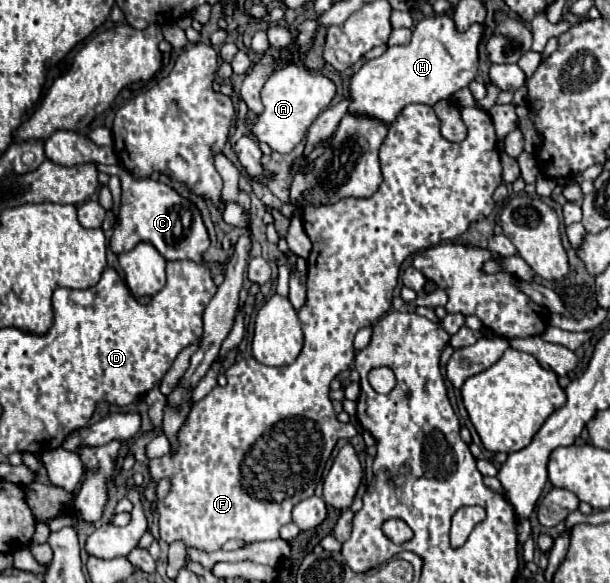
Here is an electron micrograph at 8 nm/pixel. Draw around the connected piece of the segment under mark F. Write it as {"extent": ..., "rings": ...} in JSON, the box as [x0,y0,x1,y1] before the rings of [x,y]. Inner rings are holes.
{"extent":[143,105,501,553],"rings":[[[407,105],[389,127],[389,135],[379,149],[383,171],[379,191],[367,199],[343,199],[335,205],[305,207],[301,219],[313,249],[307,259],[307,305],[299,311],[305,335],[303,351],[287,367],[267,367],[253,357],[231,365],[225,373],[227,387],[213,387],[207,397],[193,405],[177,431],[177,451],[149,461],[151,483],[143,489],[143,497],[155,501],[161,513],[163,541],[183,541],[189,547],[211,553],[229,539],[247,543],[277,539],[279,529],[291,523],[291,509],[315,493],[337,441],[357,435],[351,423],[337,421],[329,399],[331,379],[355,359],[353,339],[357,331],[389,311],[399,267],[407,257],[441,241],[455,239],[467,231],[469,223],[485,219],[495,207],[493,191],[501,185],[501,159],[491,117],[475,107],[461,109],[461,117],[469,133],[465,141],[449,143],[439,133],[439,119],[433,107]],[[161,479],[169,479],[171,489],[163,499],[157,499],[157,483]]]}

